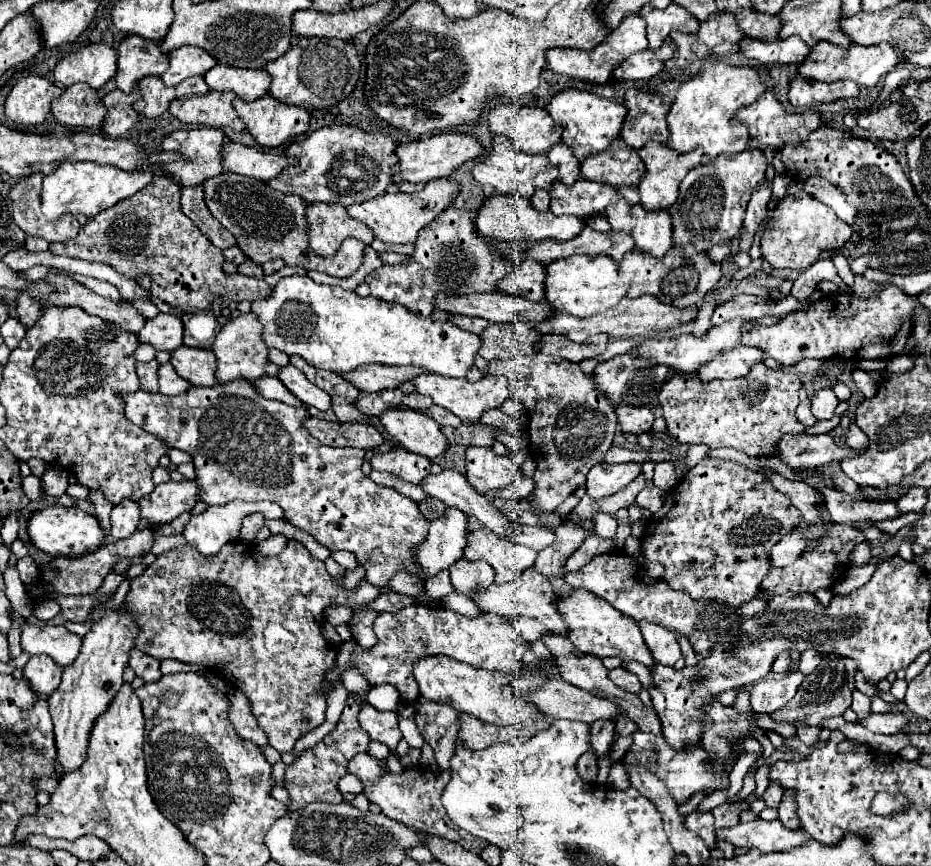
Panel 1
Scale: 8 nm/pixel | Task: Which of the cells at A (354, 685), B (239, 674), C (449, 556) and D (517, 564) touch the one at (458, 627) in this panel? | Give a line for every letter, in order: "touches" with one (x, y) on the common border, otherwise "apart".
A: touches (358, 671)
B: touches (330, 669)
C: apart
D: apart

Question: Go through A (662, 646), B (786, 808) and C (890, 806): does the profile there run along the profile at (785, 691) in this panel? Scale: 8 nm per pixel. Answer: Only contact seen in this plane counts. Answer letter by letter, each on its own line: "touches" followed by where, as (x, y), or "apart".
A: apart
B: apart
C: apart

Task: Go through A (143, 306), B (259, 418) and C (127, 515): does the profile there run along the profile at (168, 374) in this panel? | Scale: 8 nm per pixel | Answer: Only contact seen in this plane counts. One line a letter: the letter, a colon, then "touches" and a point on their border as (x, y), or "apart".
A: apart
B: touches (173, 395)
C: apart

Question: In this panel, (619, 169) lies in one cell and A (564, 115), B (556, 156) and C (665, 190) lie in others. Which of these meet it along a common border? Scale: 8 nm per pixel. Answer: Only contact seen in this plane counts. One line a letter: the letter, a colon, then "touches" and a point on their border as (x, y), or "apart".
A: touches (600, 151)
B: touches (579, 169)
C: touches (644, 165)

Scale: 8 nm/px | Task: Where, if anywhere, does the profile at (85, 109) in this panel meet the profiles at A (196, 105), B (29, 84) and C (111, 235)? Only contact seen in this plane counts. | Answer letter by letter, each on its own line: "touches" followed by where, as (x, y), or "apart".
A: apart
B: touches (53, 101)
C: apart

